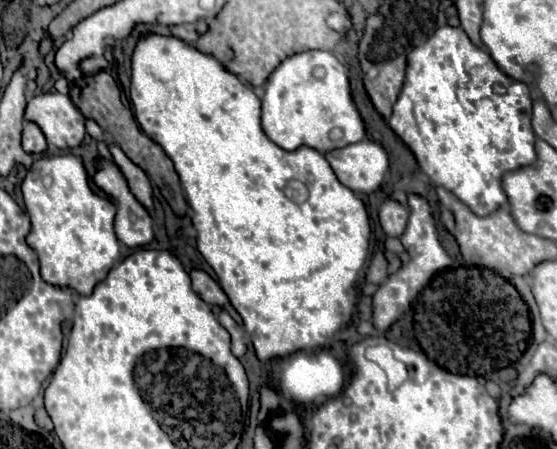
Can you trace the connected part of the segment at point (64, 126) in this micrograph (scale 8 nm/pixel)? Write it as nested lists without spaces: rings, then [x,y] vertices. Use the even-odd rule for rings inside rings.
[[[39,94],[27,102],[25,120],[33,120],[49,144],[57,148],[75,148],[85,136],[85,116],[65,94]]]

